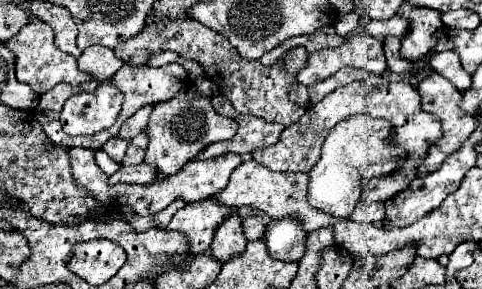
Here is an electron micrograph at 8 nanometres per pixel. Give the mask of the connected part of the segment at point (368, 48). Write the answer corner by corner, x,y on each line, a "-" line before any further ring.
354,35
348,37
340,47
310,53
308,63
304,69
300,69
296,81
302,85
312,85
330,77
342,67
358,67
374,75
382,75
386,71
382,41
372,35

